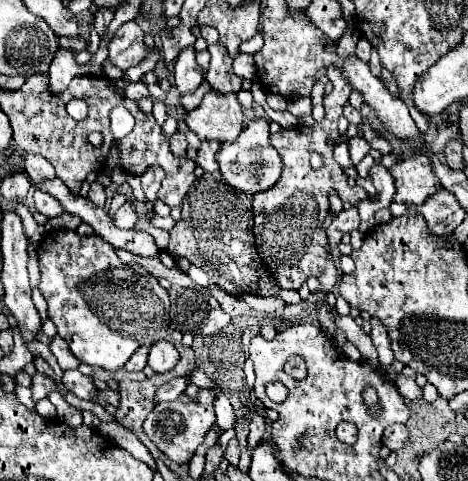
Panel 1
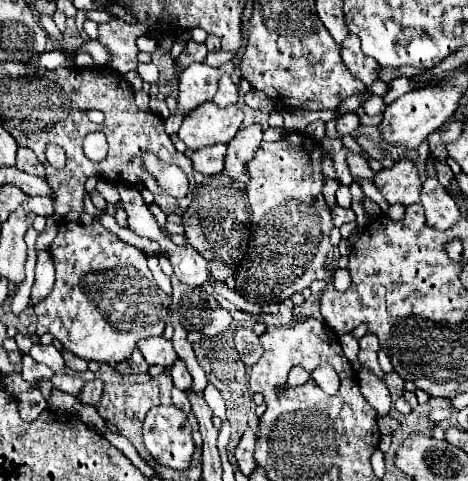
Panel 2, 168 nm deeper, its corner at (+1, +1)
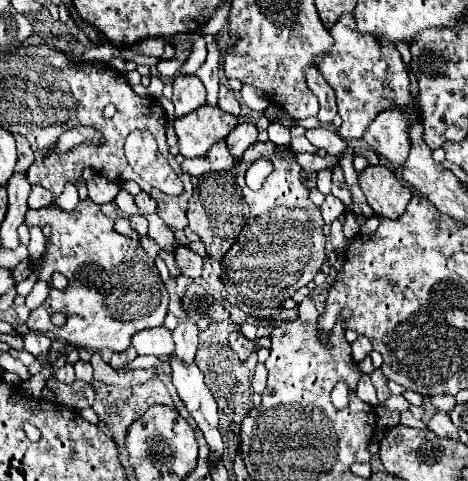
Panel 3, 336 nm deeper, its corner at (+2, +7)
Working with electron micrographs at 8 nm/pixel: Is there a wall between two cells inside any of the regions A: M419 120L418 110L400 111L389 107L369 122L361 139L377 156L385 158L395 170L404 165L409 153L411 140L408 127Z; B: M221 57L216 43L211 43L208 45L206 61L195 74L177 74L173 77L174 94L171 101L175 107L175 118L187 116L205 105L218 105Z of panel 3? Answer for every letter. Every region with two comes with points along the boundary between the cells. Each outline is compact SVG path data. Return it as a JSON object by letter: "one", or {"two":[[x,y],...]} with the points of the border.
{"A":"one","B":{"two":[[195,74],[205,89],[207,104]]}}

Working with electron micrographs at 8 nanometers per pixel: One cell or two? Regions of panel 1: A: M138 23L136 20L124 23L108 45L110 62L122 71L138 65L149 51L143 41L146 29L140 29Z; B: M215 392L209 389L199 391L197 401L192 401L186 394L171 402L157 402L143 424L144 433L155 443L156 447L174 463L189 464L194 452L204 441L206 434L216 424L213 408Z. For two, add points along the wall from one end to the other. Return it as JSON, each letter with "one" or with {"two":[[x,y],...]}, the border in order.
{"A":"one","B":"one"}

